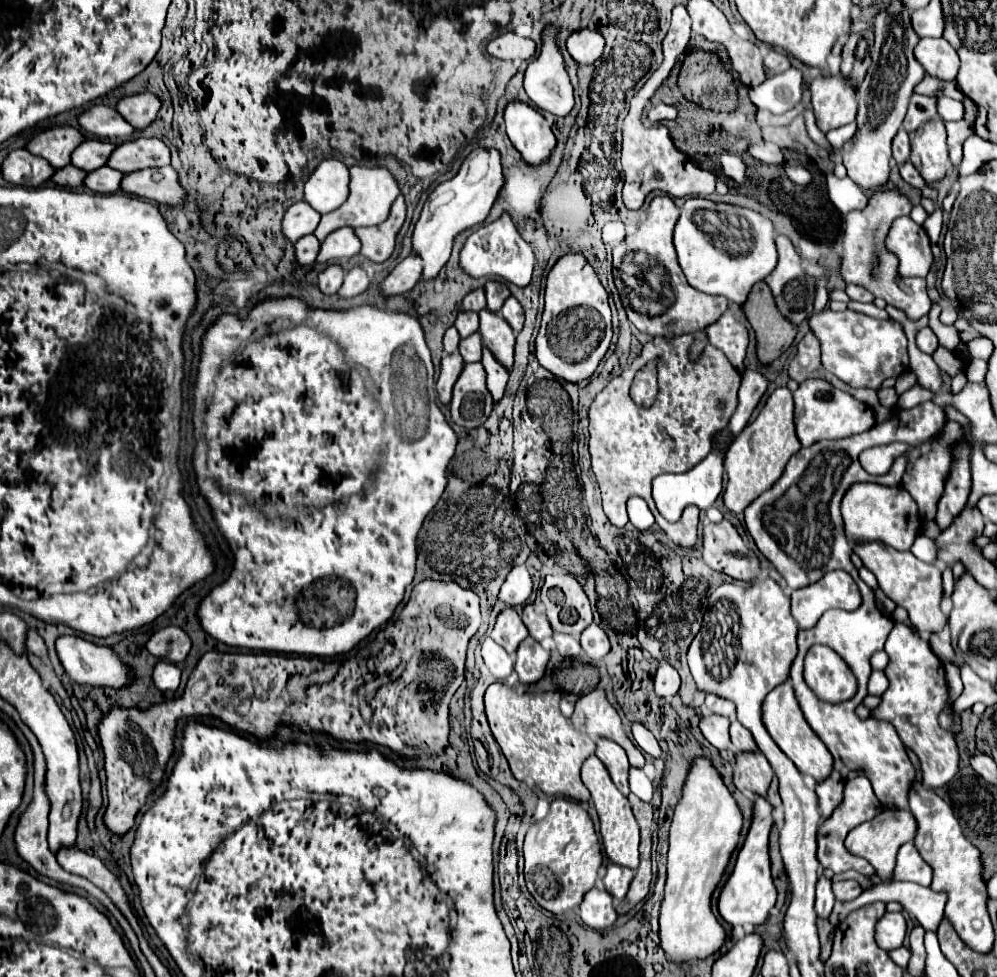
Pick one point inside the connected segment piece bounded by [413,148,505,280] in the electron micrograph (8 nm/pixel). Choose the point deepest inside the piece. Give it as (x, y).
(464, 201)

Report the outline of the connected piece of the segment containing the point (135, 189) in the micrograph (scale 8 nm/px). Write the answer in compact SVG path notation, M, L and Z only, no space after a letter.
M171 166L127 174L123 178L121 190L139 198L151 198L167 206L181 206L187 200L187 192L177 182L177 172Z

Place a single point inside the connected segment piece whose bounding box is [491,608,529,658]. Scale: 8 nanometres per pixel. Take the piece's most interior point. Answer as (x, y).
(509, 631)

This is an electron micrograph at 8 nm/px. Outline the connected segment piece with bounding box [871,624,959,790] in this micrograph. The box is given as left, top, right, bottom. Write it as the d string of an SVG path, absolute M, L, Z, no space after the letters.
M907 624L893 626L885 642L885 652L889 656L889 664L885 668L889 688L881 694L881 704L871 710L871 718L885 720L897 730L905 748L909 748L919 758L923 786L931 790L939 788L955 776L959 764L955 734L941 728L939 724L941 714L951 714L945 668L933 654L929 642L915 634Z

